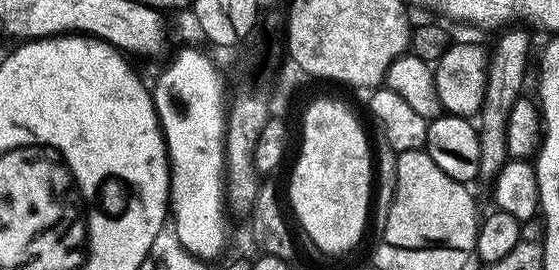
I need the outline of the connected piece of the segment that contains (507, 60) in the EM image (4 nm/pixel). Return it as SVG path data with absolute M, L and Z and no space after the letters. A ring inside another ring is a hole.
M514 25L503 30L498 40L494 43L494 48L489 48L488 62L486 65L486 92L482 98L482 109L480 118L476 126L480 137L480 169L482 175L493 177L508 162L508 152L506 149L506 125L512 105L523 94L522 86L526 83L526 66L530 63L530 35L525 31L527 28L522 25Z

